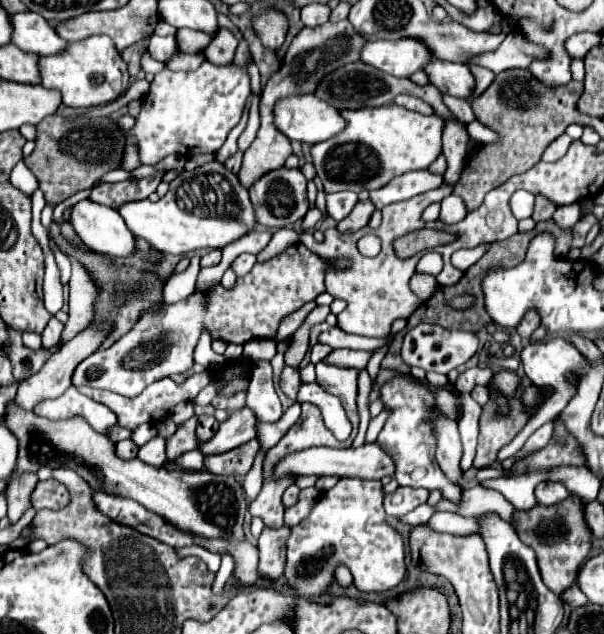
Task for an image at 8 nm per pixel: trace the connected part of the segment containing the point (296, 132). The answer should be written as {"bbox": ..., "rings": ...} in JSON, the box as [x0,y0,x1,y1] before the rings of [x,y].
{"bbox":[274,95,346,145],"rings":[[[314,95],[280,99],[274,109],[274,123],[288,139],[312,145],[336,137],[346,127],[342,113]]]}

